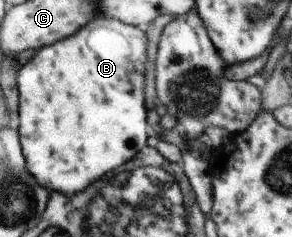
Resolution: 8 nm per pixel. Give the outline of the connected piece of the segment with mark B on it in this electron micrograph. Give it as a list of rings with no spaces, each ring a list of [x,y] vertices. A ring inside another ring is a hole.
[[[101,17],[90,21],[85,27],[78,30],[72,36],[59,40],[50,46],[42,47],[37,55],[35,55],[27,64],[20,67],[17,76],[17,87],[20,93],[20,102],[18,109],[18,136],[22,147],[22,152],[26,161],[26,168],[29,173],[37,180],[39,185],[43,185],[50,192],[65,193],[65,195],[73,195],[73,193],[81,193],[85,191],[93,181],[101,179],[105,173],[113,171],[119,165],[127,163],[136,156],[136,153],[144,148],[147,144],[147,108],[144,99],[145,85],[145,69],[147,69],[147,51],[145,43],[144,27],[134,26],[123,23],[117,18]]]

